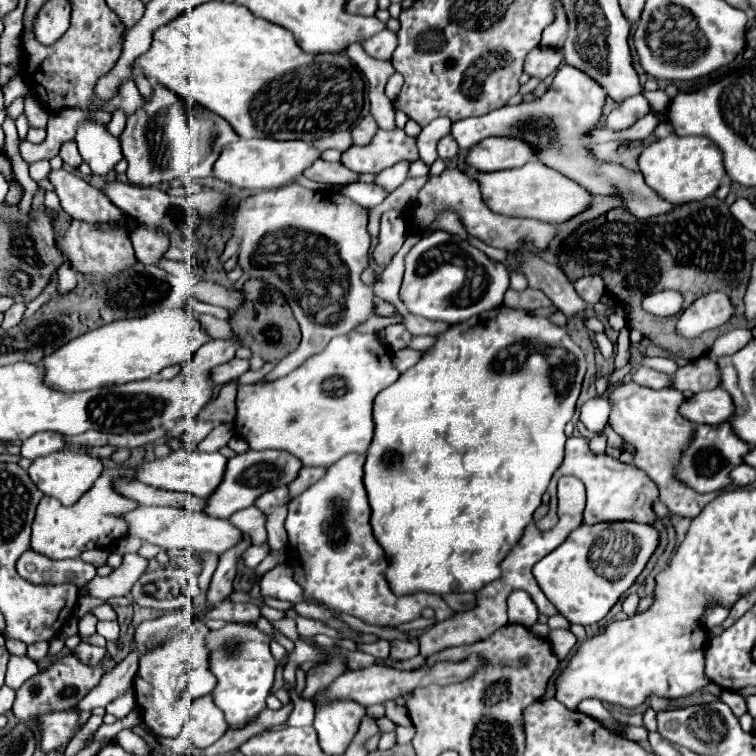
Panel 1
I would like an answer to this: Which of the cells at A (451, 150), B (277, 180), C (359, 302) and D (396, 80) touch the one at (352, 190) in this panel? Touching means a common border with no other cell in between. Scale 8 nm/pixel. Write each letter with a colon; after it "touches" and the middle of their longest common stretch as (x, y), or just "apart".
A: apart
B: apart
C: touches (352, 199)
D: apart

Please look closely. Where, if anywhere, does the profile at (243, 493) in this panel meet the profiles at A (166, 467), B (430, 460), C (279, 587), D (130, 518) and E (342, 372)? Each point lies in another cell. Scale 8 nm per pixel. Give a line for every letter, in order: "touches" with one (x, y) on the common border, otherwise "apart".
A: touches (221, 479)
B: apart
C: apart
D: touches (214, 516)
E: touches (280, 450)

